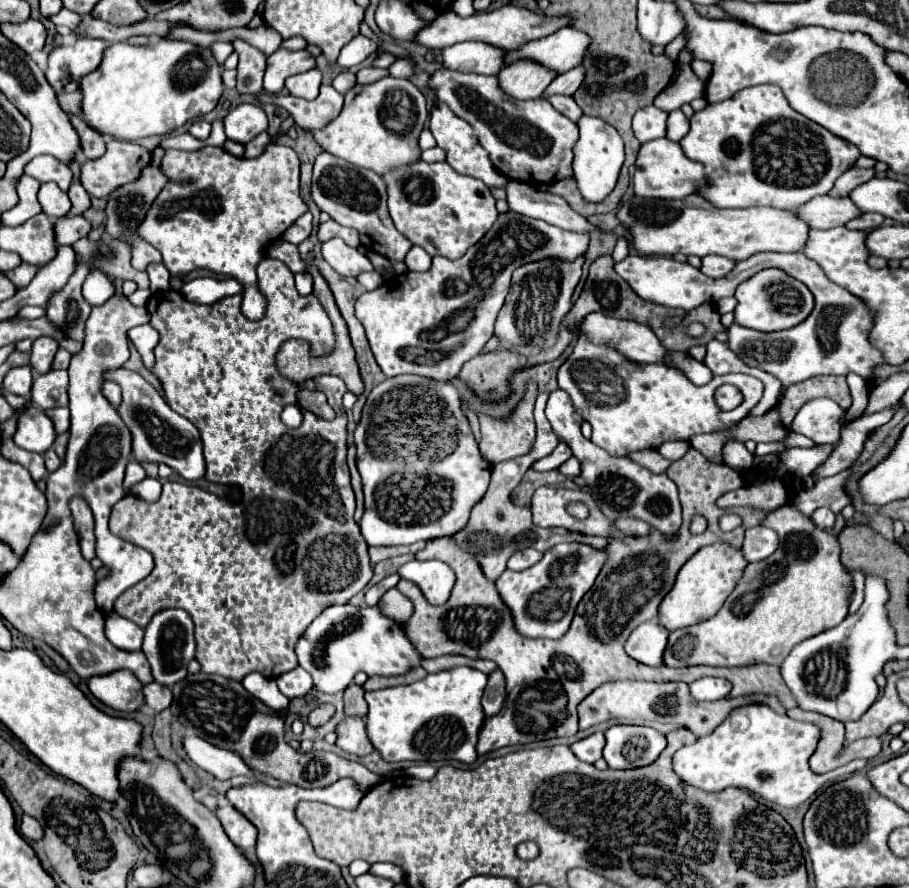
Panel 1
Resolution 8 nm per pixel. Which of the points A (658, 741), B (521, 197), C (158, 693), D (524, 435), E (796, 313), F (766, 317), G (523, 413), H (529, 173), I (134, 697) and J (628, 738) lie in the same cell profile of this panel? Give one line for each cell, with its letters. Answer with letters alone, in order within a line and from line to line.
A J
B
C
D G
E F
H
I

